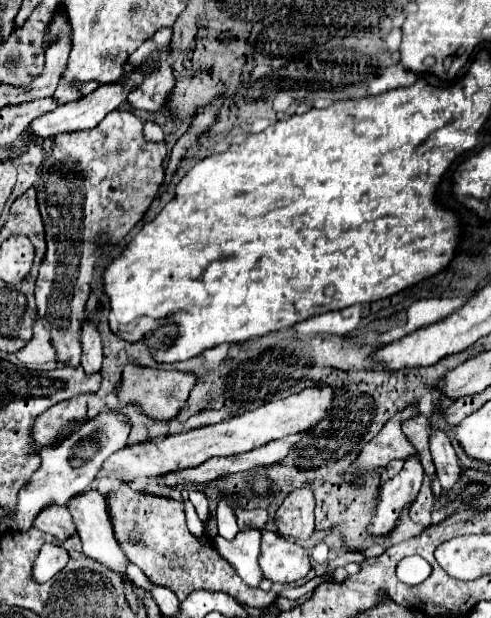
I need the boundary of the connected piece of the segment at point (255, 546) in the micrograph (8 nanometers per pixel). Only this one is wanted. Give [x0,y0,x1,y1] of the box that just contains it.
[215,529,263,587]

